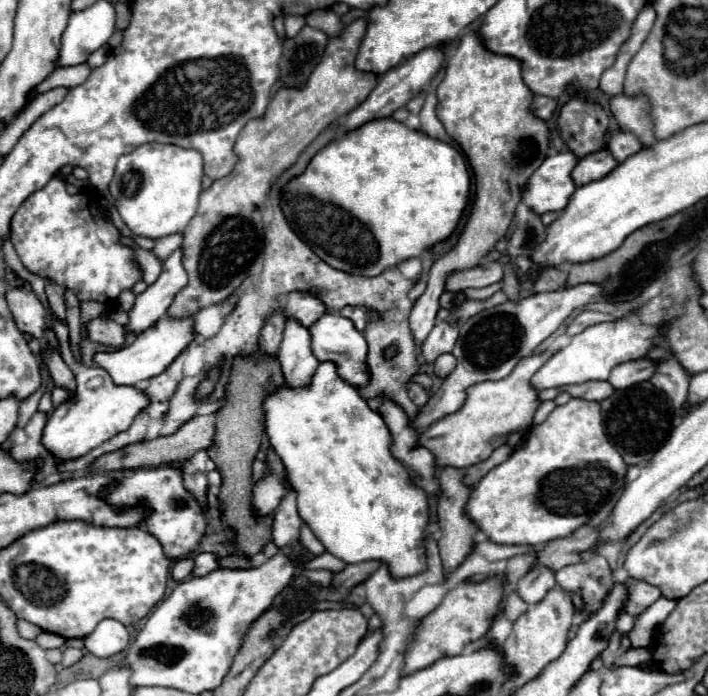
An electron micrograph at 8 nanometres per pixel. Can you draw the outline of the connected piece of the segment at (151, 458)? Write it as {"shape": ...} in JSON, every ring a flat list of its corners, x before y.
{"shape":[[197,415,191,421,187,421,173,435,157,437,153,441,133,443,133,445,127,445,127,447,123,447,119,451,113,451,111,455,103,455,103,459,97,459,95,461,95,467,91,467,91,471,99,471,99,469,125,471,125,469,143,469,143,467,163,467,163,465,169,465,173,461,187,461,197,451,207,449,211,445,213,433,215,433,215,415]]}

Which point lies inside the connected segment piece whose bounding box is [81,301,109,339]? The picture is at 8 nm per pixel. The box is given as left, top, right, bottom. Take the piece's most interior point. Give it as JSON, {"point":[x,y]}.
{"point":[90,310]}

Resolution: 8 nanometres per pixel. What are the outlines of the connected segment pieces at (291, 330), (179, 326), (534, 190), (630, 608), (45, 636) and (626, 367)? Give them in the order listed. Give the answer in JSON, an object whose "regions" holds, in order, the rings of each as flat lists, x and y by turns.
{"regions":[[[287,319,277,359,283,367,285,381,291,387,307,385,315,373,319,361,311,351,311,333,297,319]],[[165,315,163,319,153,323,147,331,139,333,133,343,127,343,119,351,97,353,95,363,99,367,103,367,113,377,113,381,117,385,137,385,139,381,145,381,145,379,151,379,159,373,163,373,179,357,179,353,193,341,193,337,195,337,193,331,195,331,195,317,193,315,183,317,183,319]],[[571,151,547,157,531,175,529,189,523,193,523,201,539,215,563,211,577,189,575,181,571,179,571,171,575,169,577,161,579,157]],[[627,579,625,583,627,583,627,587,629,587,627,613,629,613,631,617,639,617,647,607,651,607,651,605,661,597,659,587,653,587,653,585,649,585,649,583,635,581,635,579]],[[43,631,37,639,35,639,43,649,57,649,57,647,61,647,63,643,65,643,65,639,61,637,61,635,55,635,55,633,47,633,47,631]],[[643,357,643,359,637,359,637,361,621,363,619,367,615,367,611,371,611,377,607,381,615,389,627,389,635,383,649,381,651,375,655,375,655,363,651,363,651,359,647,359,647,357]]]}

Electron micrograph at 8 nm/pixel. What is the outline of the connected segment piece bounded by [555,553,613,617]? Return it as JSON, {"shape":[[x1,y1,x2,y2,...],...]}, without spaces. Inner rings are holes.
{"shape":[[591,553,585,561,567,565,559,569,557,583,565,591,581,591,585,589,585,615,589,617,593,611,597,611,607,597,607,593,613,587,613,575,611,567,599,553]]}

